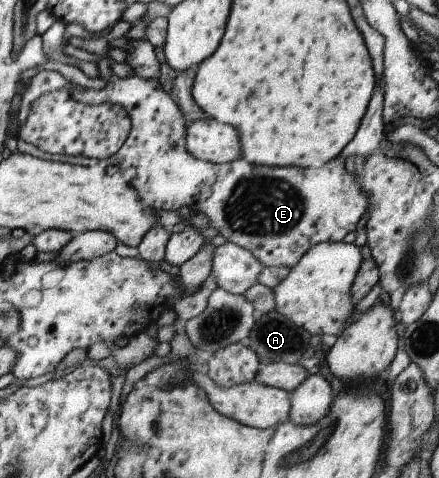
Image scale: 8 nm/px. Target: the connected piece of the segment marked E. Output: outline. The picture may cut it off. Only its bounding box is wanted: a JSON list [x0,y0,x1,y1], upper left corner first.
[16,69,369,269]

